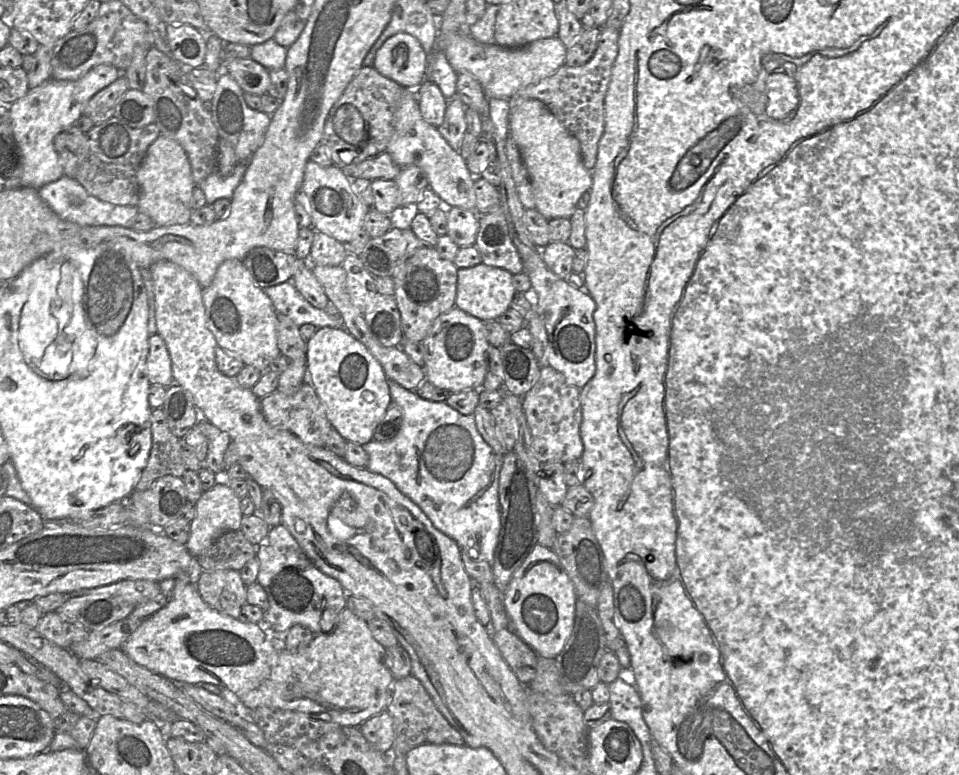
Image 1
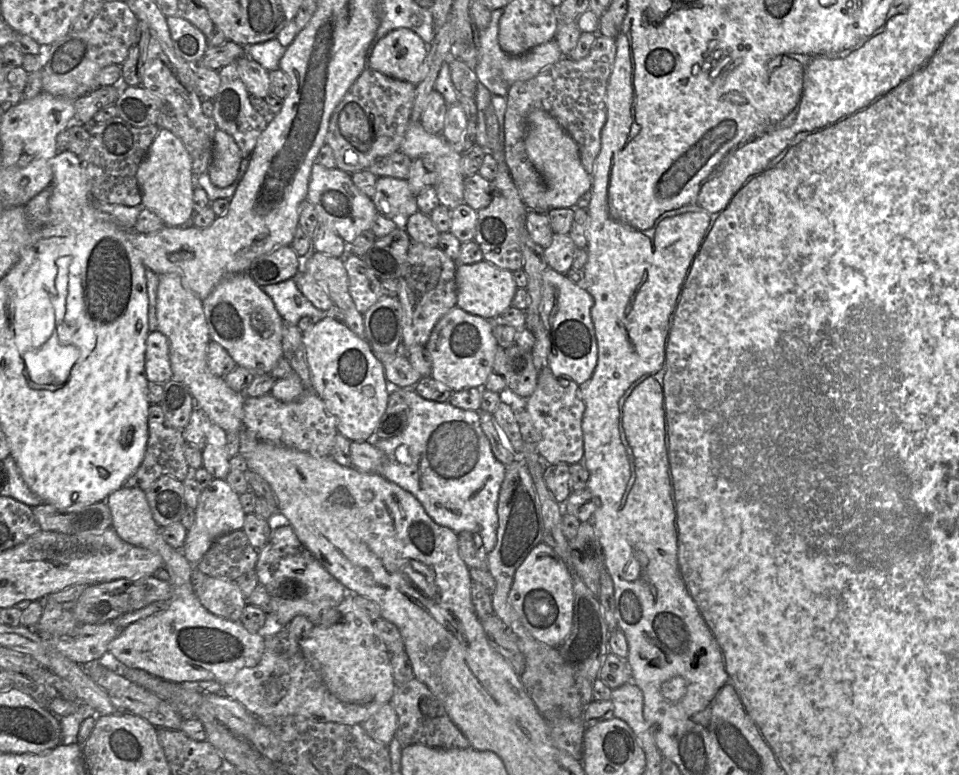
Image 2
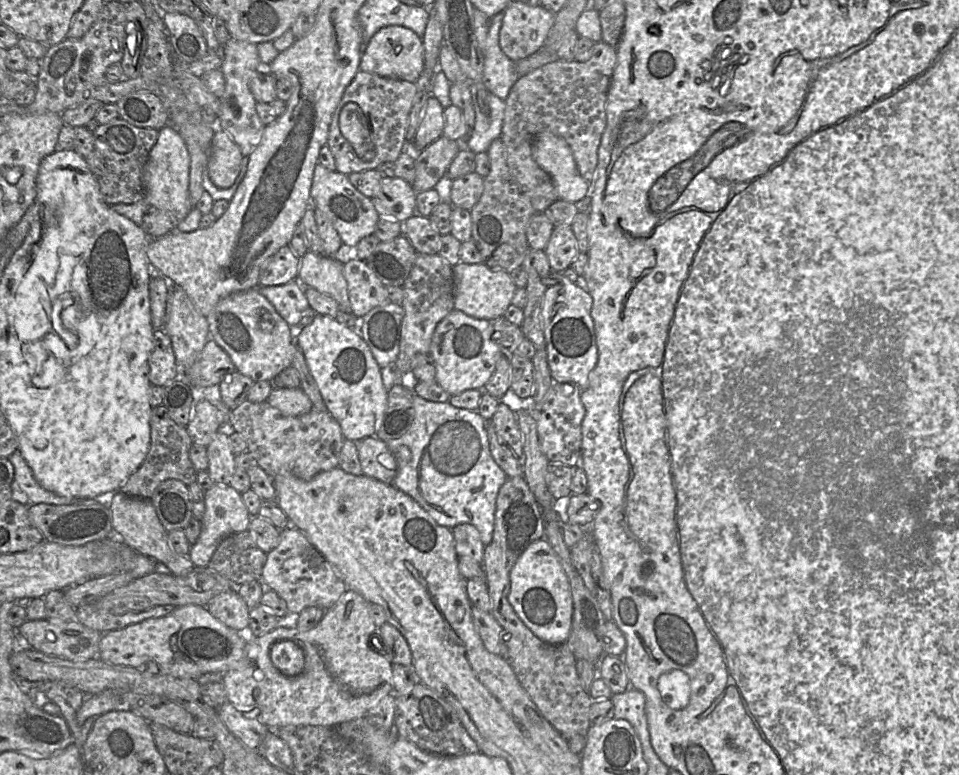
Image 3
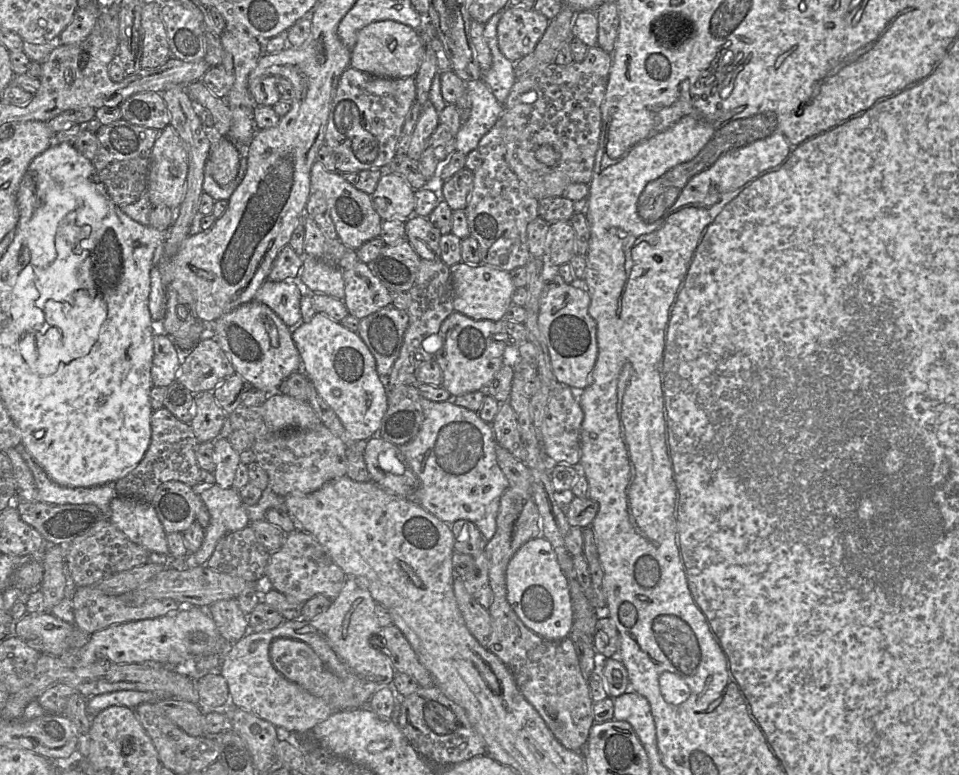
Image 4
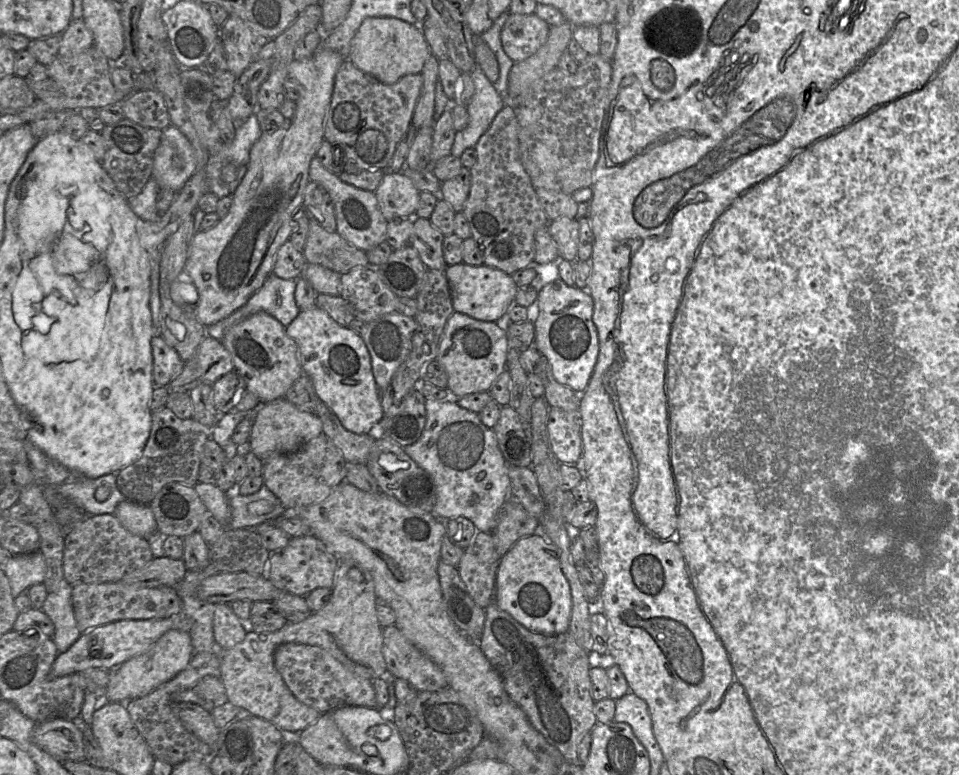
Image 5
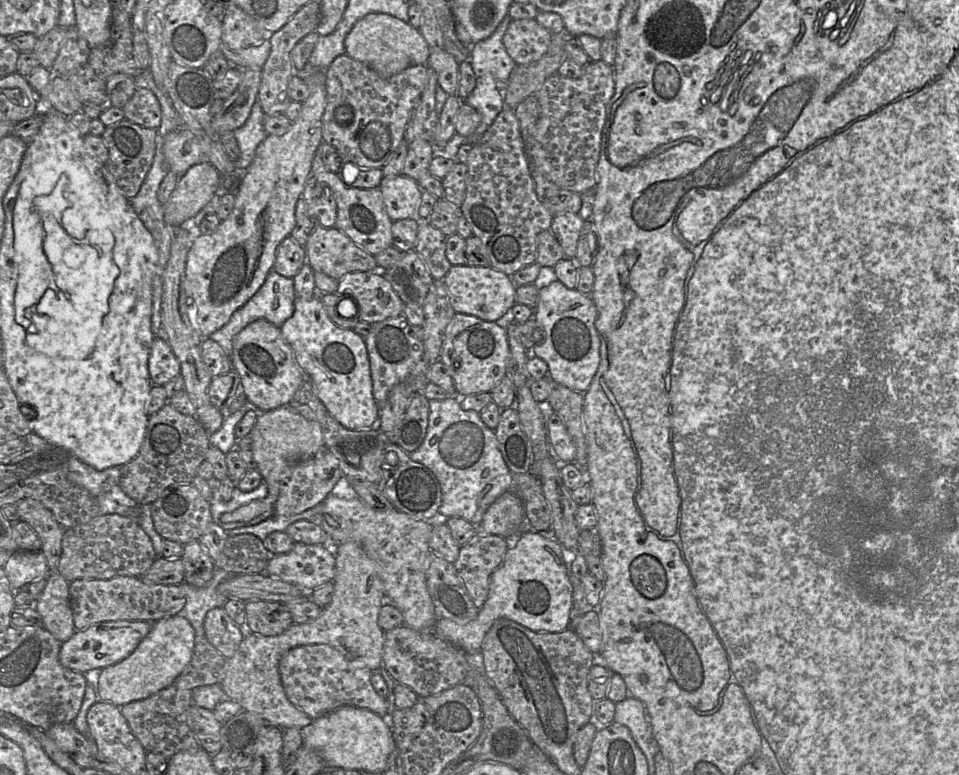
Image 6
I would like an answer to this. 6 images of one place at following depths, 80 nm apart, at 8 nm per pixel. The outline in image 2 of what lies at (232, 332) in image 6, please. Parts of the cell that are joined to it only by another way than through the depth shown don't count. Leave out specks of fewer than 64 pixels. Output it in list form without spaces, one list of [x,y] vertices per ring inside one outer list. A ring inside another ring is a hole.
[[[294,279],[261,288],[271,298],[285,324],[297,326],[302,317],[310,317],[318,322],[327,316],[326,312],[315,308],[300,292]]]

